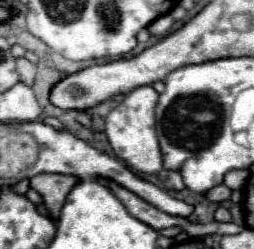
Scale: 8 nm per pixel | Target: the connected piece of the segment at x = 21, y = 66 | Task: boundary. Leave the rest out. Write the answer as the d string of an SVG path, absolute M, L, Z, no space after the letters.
M18 58L18 60L16 60L16 66L18 66L20 80L22 80L22 82L26 82L28 86L32 86L32 82L34 82L34 76L36 76L36 70L38 70L38 66L36 66L34 62L26 60L26 58Z

